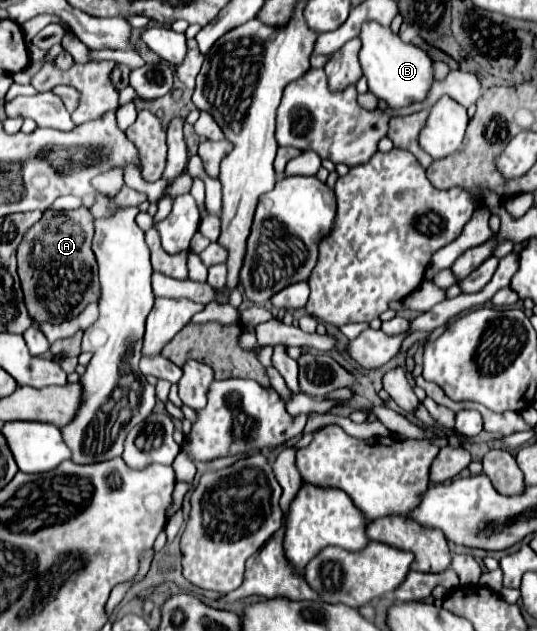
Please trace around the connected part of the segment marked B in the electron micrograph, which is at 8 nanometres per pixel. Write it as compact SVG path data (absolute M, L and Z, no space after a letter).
M367 21L361 25L361 51L359 51L359 63L363 69L363 75L369 83L369 91L375 97L381 97L387 101L391 109L401 109L411 103L419 103L427 97L427 91L433 83L433 69L431 59L425 51L411 43L403 43L399 35L395 35L389 27L383 27L375 21Z

